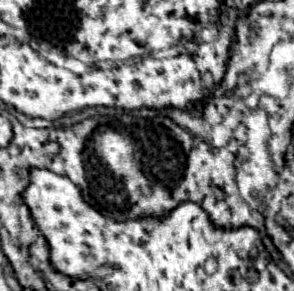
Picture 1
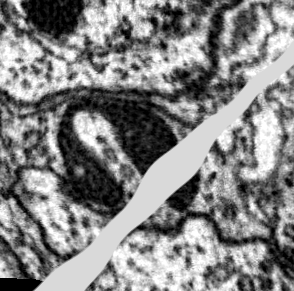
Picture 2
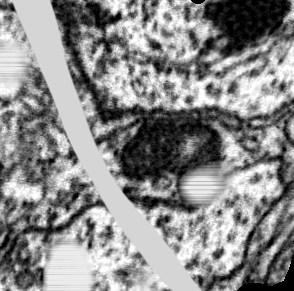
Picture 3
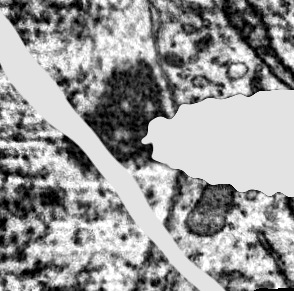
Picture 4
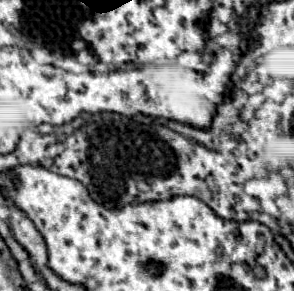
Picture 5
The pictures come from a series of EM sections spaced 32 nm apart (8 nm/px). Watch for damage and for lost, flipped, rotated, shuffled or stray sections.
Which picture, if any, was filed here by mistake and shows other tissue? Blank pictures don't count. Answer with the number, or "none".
4

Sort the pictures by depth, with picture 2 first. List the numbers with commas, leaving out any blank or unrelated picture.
2, 1, 3, 5

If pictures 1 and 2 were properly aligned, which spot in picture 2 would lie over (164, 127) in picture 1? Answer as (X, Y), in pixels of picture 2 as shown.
(148, 115)

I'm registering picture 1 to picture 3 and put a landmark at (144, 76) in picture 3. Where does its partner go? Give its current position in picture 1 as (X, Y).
(160, 74)

